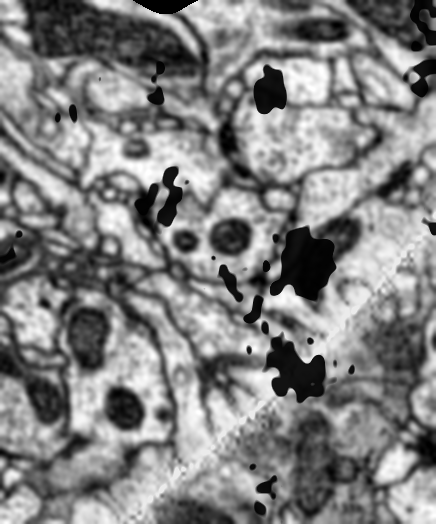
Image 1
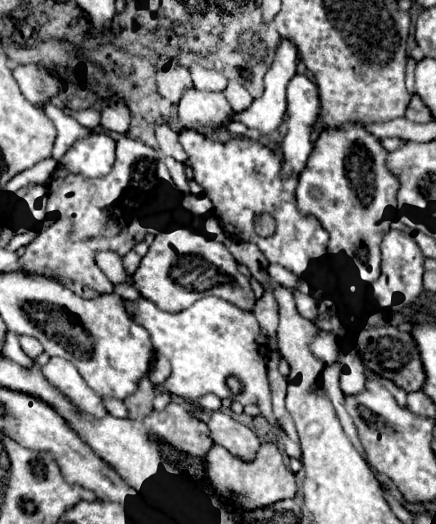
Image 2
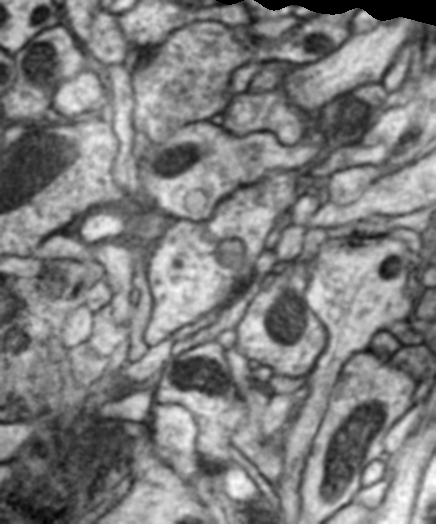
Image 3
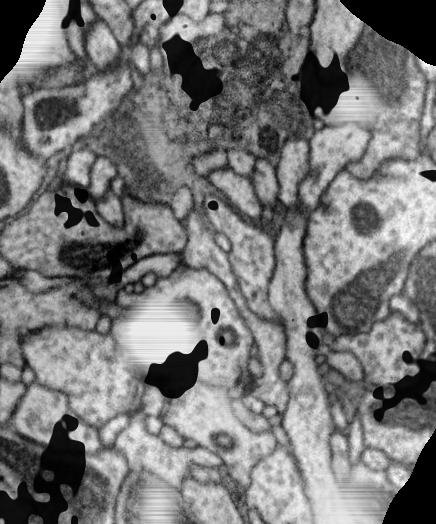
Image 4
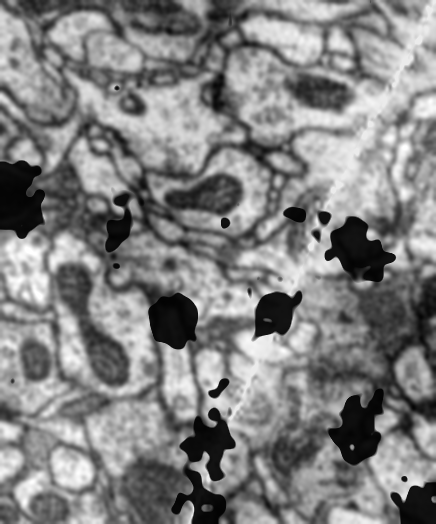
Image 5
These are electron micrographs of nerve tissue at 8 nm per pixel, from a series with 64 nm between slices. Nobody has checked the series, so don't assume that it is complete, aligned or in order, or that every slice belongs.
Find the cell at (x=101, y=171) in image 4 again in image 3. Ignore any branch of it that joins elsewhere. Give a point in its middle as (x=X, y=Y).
(x=134, y=406)

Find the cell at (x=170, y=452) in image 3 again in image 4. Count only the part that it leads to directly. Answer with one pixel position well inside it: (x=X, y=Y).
(x=110, y=207)

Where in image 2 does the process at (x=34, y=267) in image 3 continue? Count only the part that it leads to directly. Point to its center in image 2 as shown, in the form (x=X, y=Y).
(x=270, y=3)

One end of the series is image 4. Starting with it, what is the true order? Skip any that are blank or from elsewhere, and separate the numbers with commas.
4, 1, 5, 2, 3

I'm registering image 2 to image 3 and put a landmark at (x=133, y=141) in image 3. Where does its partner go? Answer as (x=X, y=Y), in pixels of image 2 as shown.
(x=382, y=137)

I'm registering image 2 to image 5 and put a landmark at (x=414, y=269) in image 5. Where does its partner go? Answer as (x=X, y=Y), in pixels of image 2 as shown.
(x=56, y=115)

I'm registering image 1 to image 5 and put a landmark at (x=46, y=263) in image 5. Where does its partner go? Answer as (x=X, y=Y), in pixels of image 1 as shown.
(x=60, y=308)

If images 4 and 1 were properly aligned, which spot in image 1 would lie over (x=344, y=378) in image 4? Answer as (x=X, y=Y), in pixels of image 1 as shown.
(x=59, y=266)

